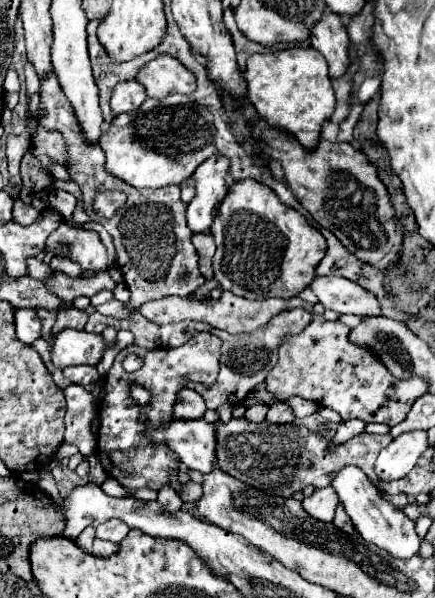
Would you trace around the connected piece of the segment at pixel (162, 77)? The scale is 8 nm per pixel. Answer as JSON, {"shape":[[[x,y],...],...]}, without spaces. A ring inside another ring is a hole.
{"shape":[[[159,54],[135,78],[145,86],[149,98],[165,98],[173,92],[191,94],[197,88],[195,76],[169,54]]]}

